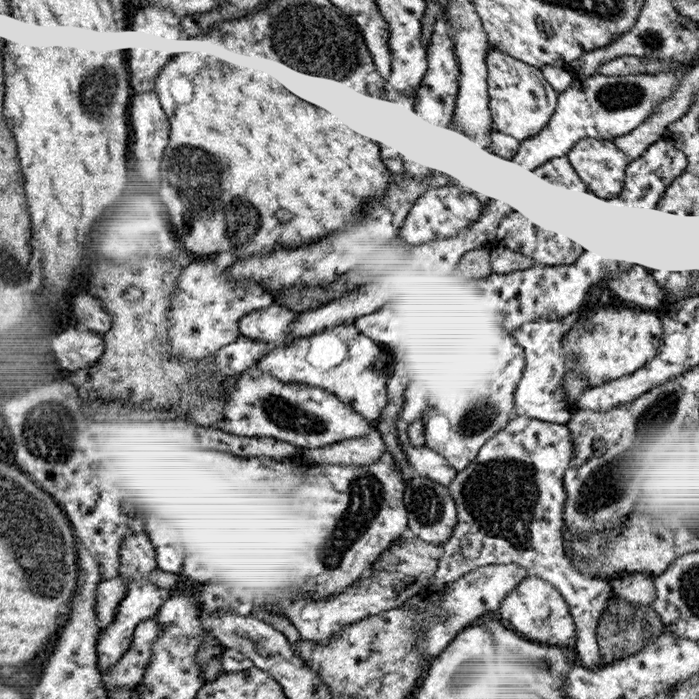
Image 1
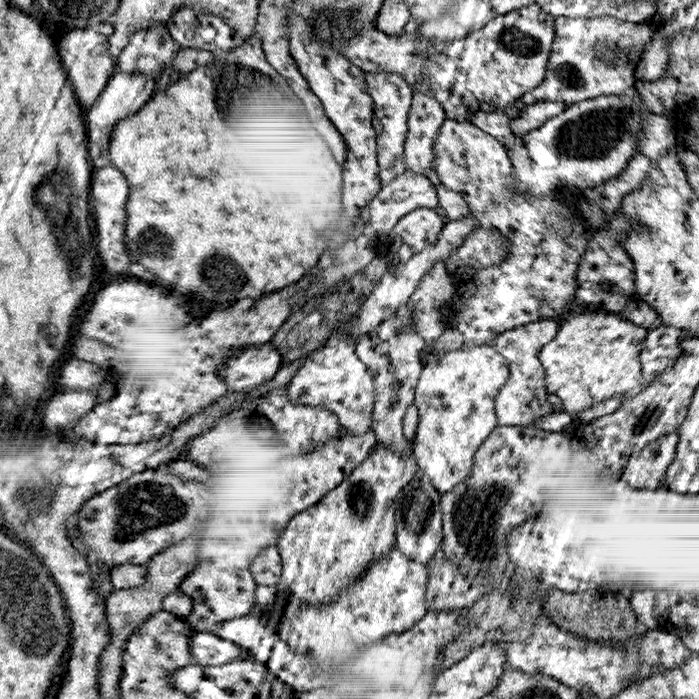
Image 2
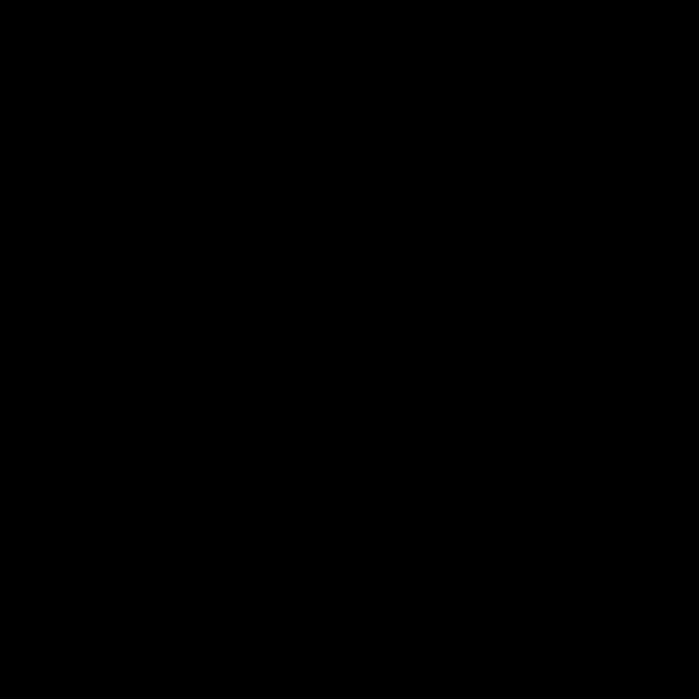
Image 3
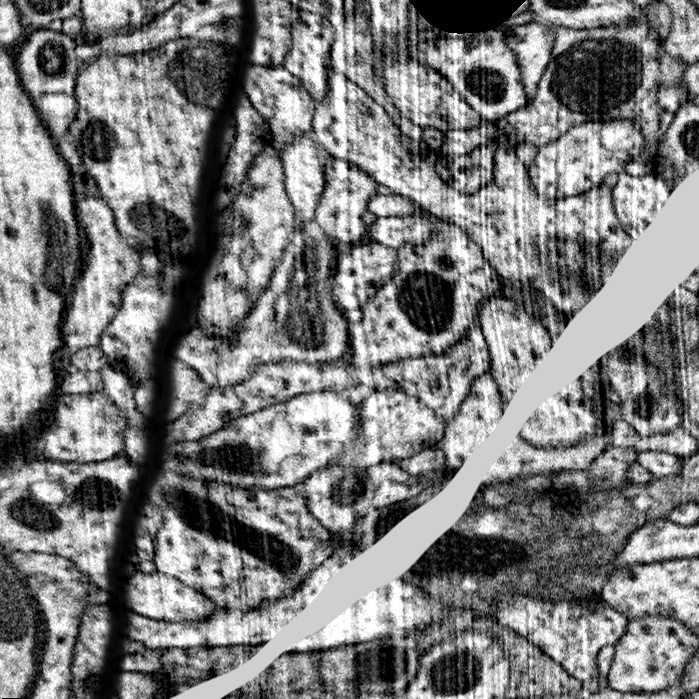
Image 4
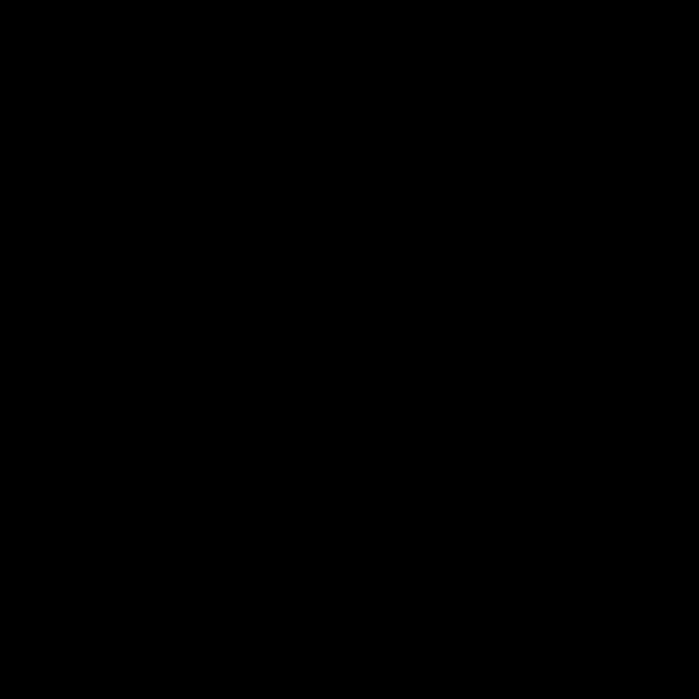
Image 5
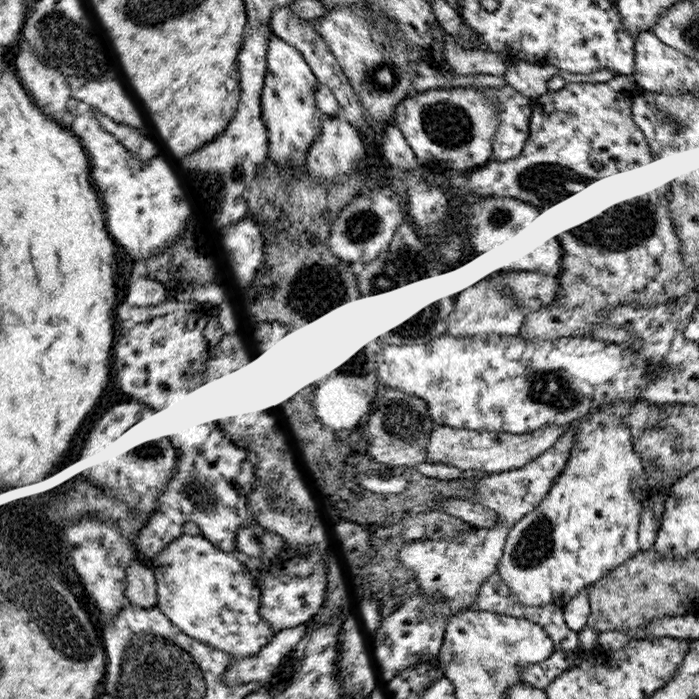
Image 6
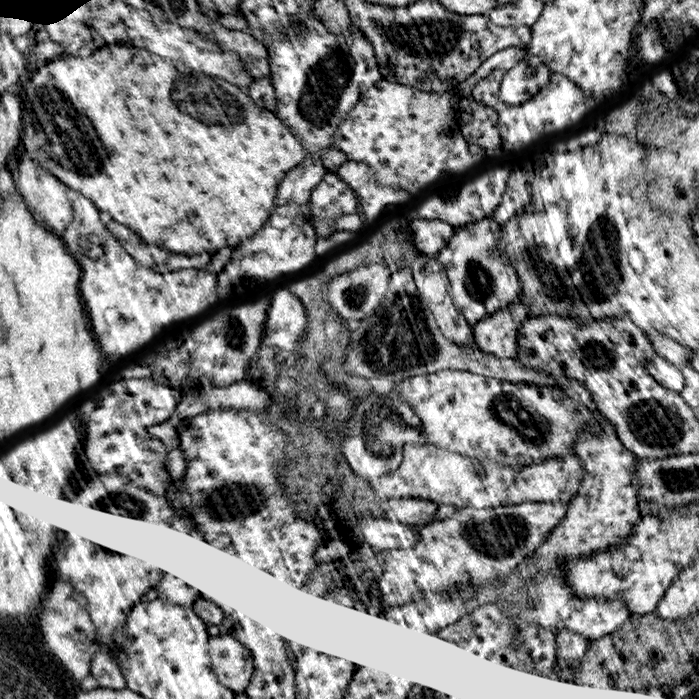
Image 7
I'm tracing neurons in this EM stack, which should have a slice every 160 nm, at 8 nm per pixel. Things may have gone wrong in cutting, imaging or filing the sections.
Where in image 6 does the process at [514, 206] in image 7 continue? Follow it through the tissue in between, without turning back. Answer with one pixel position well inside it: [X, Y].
[514, 111]

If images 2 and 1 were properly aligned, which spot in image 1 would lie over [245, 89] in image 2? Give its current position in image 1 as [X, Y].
[301, 17]

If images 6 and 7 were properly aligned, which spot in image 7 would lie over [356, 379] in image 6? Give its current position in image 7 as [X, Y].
[349, 406]

